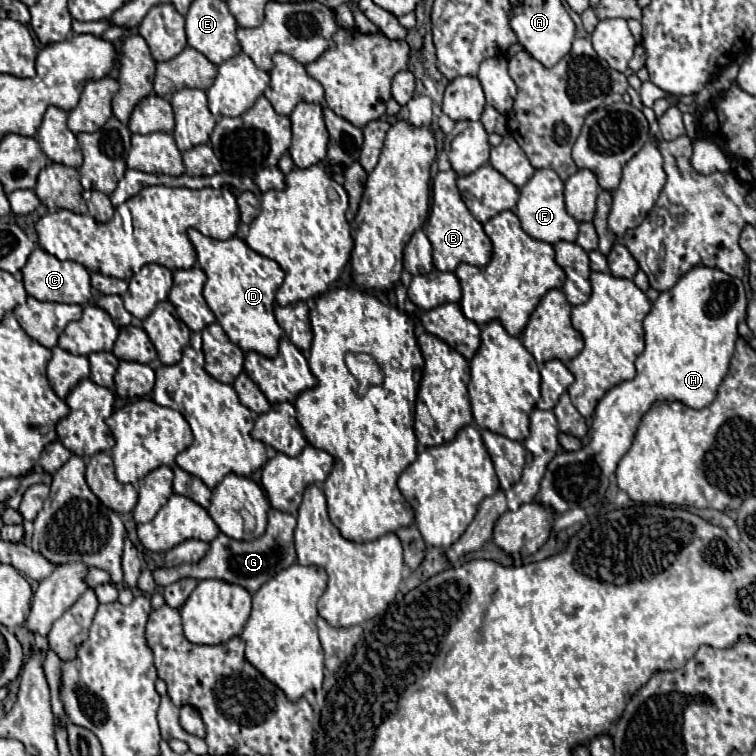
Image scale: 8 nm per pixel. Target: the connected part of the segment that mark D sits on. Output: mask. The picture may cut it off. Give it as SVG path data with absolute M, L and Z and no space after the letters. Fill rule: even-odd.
M190 228L188 236L196 248L198 264L206 274L204 298L216 316L216 322L224 328L228 338L240 346L244 352L256 352L266 358L276 358L278 342L282 338L282 328L274 318L274 296L284 280L280 266L254 252L244 240L214 240L198 230Z

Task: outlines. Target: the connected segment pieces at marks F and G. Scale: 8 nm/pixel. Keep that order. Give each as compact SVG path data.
M536 170L534 176L520 188L520 198L516 204L516 216L522 222L522 228L536 240L556 244L560 240L574 242L578 234L578 222L566 212L564 206L564 182L554 170Z
M270 510L268 514L268 530L264 536L244 542L244 540L232 540L226 534L218 534L216 540L210 542L208 554L196 562L196 564L180 564L174 568L154 568L152 578L158 586L168 586L172 582L178 582L182 578L194 578L194 580L224 580L228 584L238 584L246 588L250 594L254 594L268 578L276 576L280 570L292 566L296 562L296 550L294 550L294 528L296 518L278 510Z

